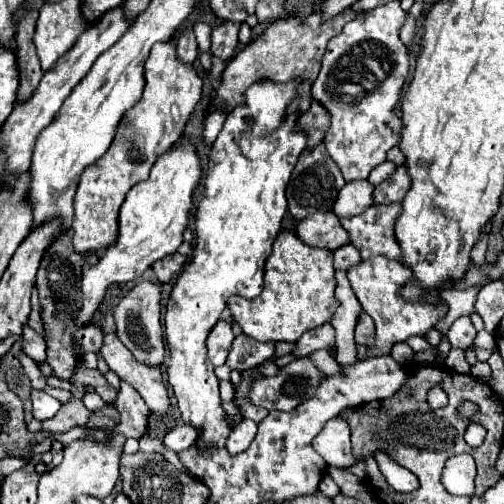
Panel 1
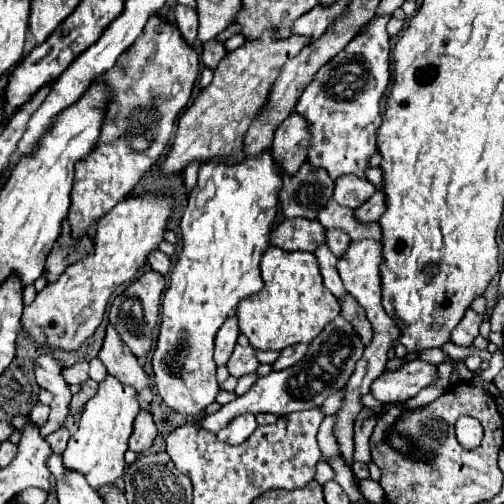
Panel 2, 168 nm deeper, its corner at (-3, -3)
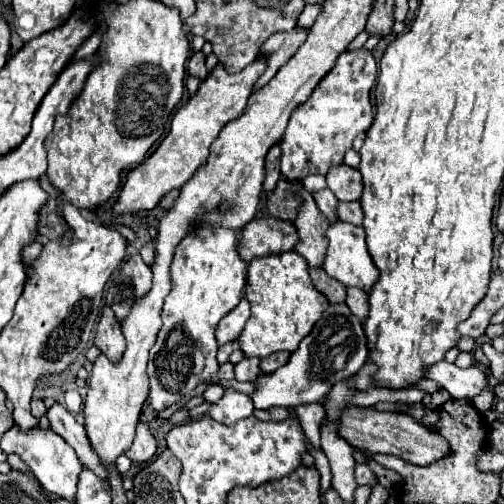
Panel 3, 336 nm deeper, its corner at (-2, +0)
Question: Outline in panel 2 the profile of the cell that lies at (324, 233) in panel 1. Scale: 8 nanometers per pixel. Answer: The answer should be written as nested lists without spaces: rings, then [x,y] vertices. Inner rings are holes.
[[[284,219],[270,231],[270,245],[284,251],[314,251],[326,241],[324,227],[310,219]]]

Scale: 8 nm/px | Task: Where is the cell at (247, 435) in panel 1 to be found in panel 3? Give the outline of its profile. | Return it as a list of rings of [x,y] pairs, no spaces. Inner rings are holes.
[[[225,390],[223,398],[211,408],[209,416],[225,426],[233,426],[239,420],[245,420],[253,414],[253,402],[247,394]]]

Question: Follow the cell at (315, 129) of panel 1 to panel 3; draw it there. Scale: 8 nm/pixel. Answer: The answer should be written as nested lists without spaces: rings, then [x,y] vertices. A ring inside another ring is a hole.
[[[275,144],[269,150],[269,156],[265,158],[267,162],[267,178],[265,178],[265,190],[273,190],[275,184],[281,178],[281,146]]]

